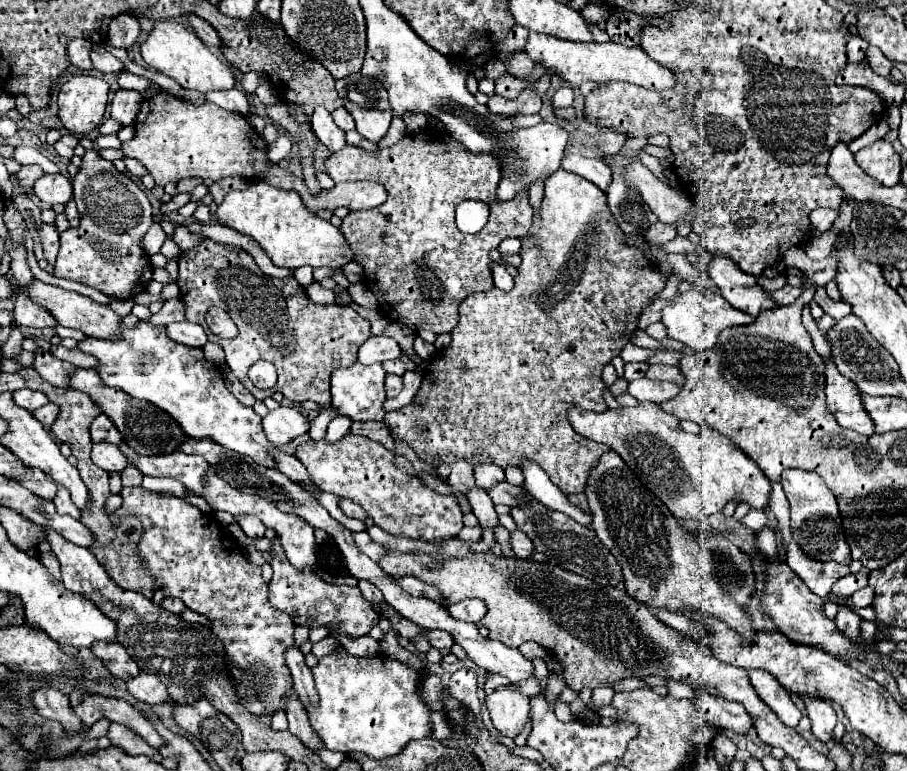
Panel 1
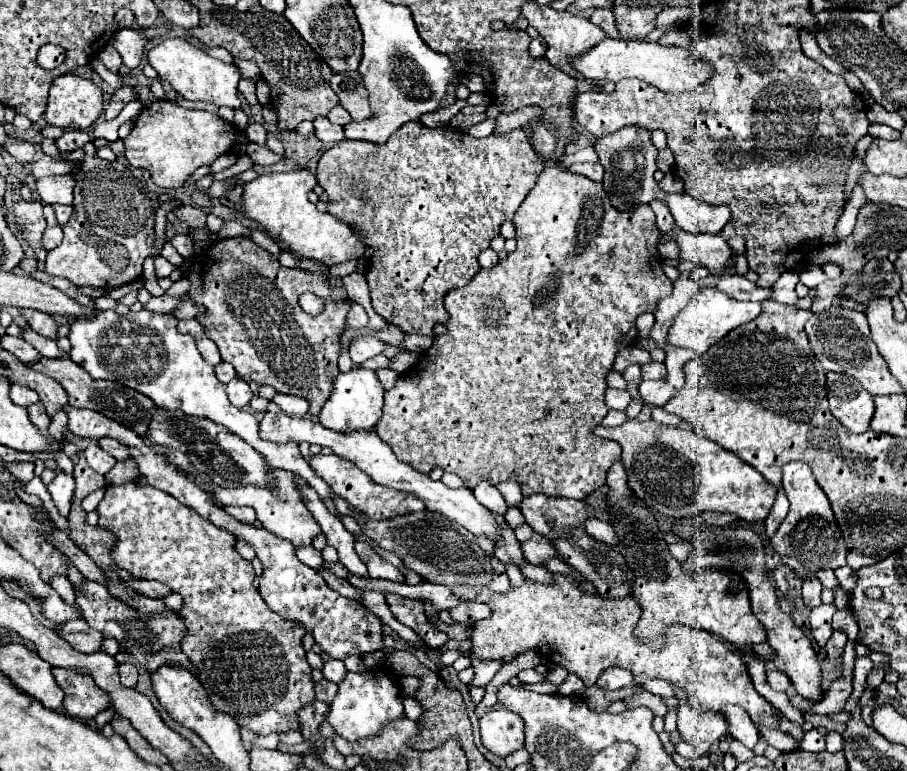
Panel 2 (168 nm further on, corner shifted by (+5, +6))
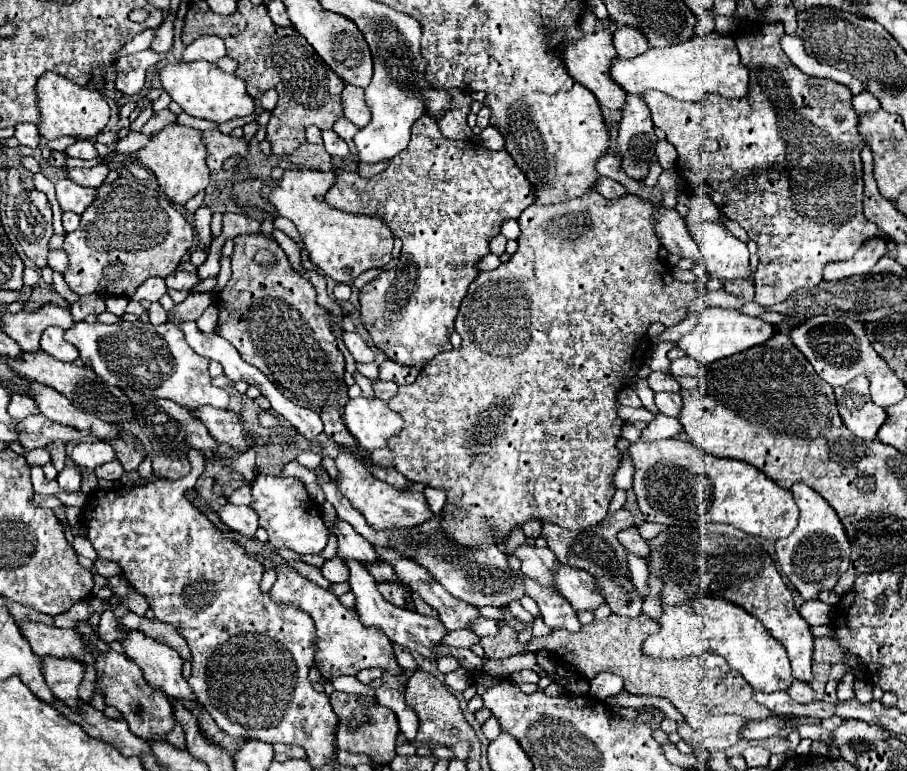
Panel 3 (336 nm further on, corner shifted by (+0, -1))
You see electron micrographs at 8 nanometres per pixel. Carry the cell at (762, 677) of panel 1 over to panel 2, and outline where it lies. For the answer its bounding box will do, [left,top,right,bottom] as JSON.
[766,667,790,691]

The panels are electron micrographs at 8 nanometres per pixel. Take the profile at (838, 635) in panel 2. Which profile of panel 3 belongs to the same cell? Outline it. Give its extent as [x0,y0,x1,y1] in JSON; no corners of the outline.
[837,674,855,700]

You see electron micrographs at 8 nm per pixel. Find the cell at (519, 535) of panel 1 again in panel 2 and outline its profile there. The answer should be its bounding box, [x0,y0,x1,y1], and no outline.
[520,533,556,565]

